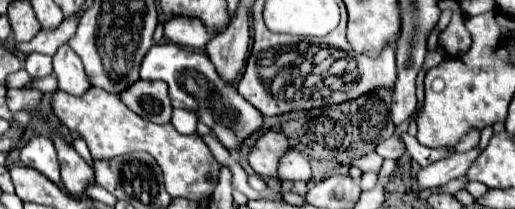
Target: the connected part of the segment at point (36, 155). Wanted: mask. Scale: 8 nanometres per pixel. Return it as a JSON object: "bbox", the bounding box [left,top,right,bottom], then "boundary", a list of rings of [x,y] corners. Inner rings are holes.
{"bbox":[20,136,60,186],"boundary":[[[32,136],[28,144],[20,150],[20,160],[24,166],[42,172],[48,180],[60,186],[60,164],[56,158],[56,148],[46,136]]]}

